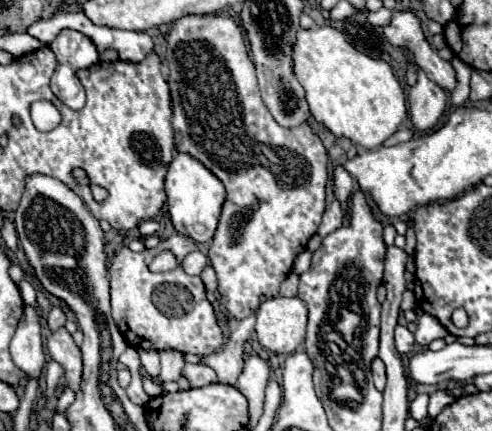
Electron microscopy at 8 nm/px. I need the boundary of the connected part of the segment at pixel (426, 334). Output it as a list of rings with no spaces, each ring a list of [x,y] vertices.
[[[423,313],[423,315],[419,317],[419,323],[417,323],[415,341],[417,341],[417,345],[427,347],[435,337],[443,337],[445,333],[447,333],[445,327],[443,327],[437,319],[433,319],[433,315]]]

